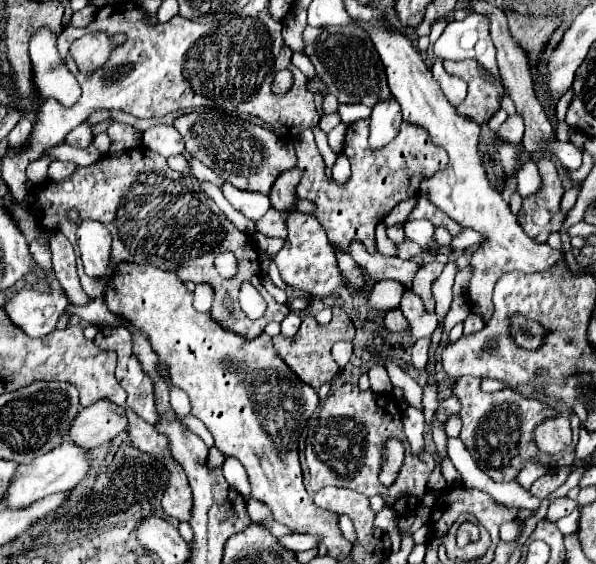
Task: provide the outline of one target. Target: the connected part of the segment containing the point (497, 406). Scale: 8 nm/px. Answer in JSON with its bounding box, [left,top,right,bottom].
[454,377,554,481]

